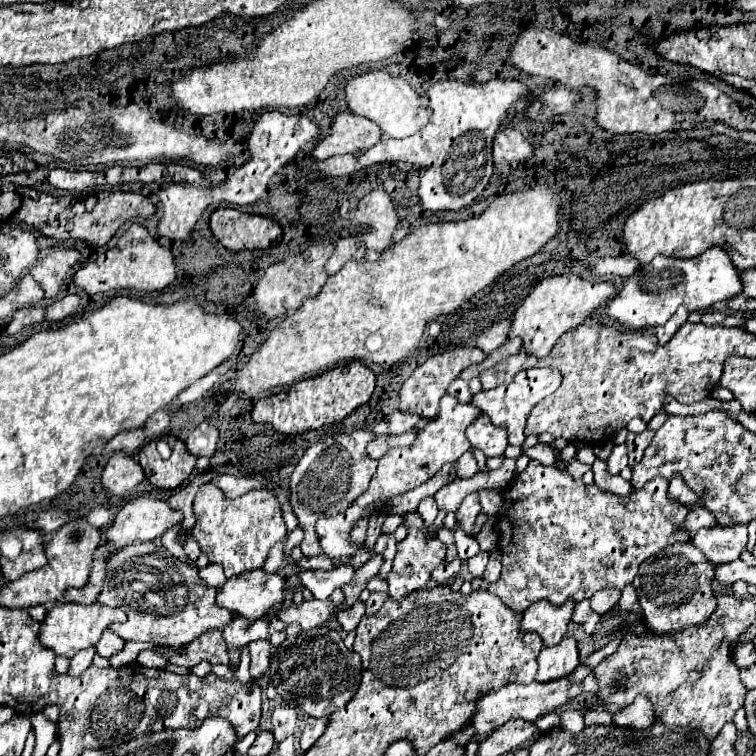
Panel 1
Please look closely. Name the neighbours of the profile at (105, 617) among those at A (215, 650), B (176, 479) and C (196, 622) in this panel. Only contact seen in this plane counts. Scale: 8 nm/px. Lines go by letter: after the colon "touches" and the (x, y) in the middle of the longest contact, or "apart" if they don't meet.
A: apart
B: apart
C: touches (114, 607)

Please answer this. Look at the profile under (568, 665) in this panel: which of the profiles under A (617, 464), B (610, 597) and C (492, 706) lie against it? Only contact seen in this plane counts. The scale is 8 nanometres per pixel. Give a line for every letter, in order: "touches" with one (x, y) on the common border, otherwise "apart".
A: apart
B: apart
C: touches (550, 680)

